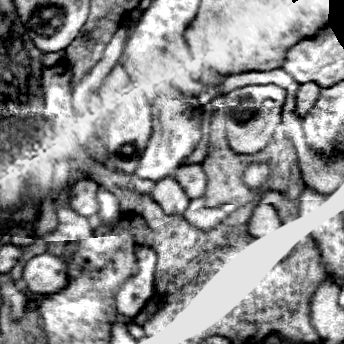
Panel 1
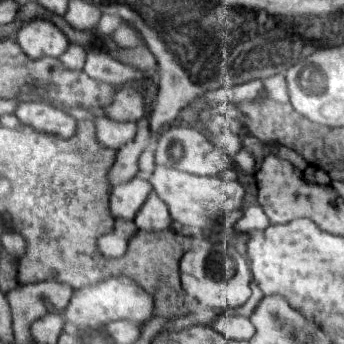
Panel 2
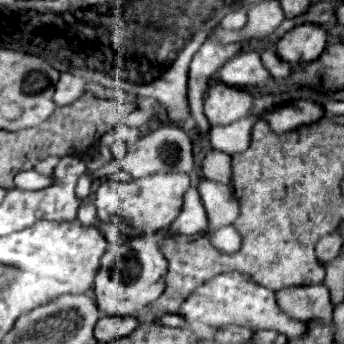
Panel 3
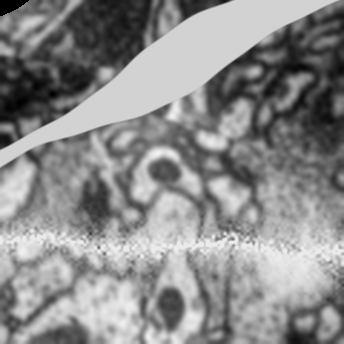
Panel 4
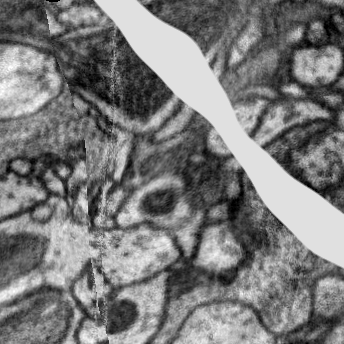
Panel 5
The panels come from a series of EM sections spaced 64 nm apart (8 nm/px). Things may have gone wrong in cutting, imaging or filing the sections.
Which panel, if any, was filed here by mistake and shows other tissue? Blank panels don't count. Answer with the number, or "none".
none

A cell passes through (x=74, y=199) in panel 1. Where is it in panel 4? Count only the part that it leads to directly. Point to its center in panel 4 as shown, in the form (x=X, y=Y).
(x=234, y=123)

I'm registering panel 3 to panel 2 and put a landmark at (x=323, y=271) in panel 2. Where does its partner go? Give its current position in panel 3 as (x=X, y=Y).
(x=20, y=271)

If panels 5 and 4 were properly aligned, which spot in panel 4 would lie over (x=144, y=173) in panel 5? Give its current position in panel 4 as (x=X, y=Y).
(x=140, y=150)

